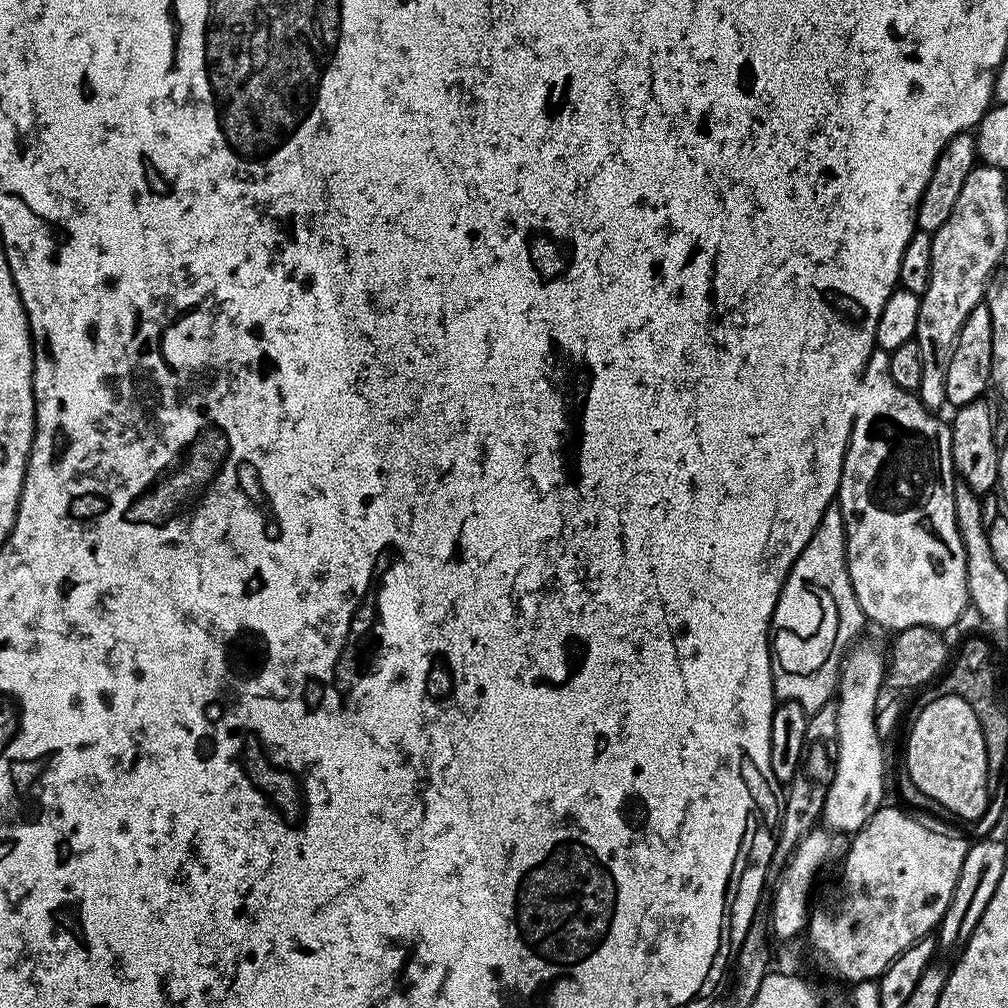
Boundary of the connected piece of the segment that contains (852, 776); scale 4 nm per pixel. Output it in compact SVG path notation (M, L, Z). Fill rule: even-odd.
M855 650L847 653L838 677L838 718L836 735L836 773L828 787L823 823L837 834L855 834L881 808L884 796L884 748L876 732L876 713L880 684L886 680L886 660L880 656L863 656Z

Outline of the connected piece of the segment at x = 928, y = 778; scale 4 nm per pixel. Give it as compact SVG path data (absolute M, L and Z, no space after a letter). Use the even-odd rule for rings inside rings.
M938 696L927 701L925 708L916 716L912 729L908 732L908 753L904 760L908 763L908 776L912 784L924 796L929 796L936 804L941 804L948 812L975 822L988 808L988 767L986 766L986 742L982 738L982 726L974 718L974 710L957 696Z

